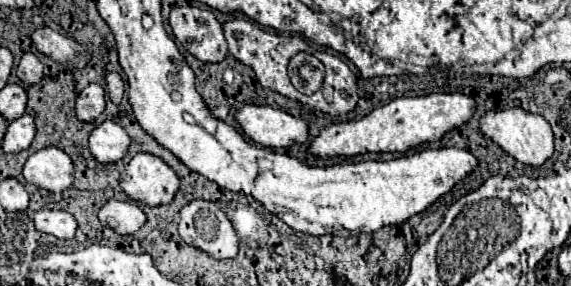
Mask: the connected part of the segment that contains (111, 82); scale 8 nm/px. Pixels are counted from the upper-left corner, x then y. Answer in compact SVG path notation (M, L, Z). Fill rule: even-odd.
M108 72L106 74L106 82L108 82L108 94L110 94L110 100L114 104L120 104L122 102L122 96L124 96L124 80L120 78L120 74L116 72Z

